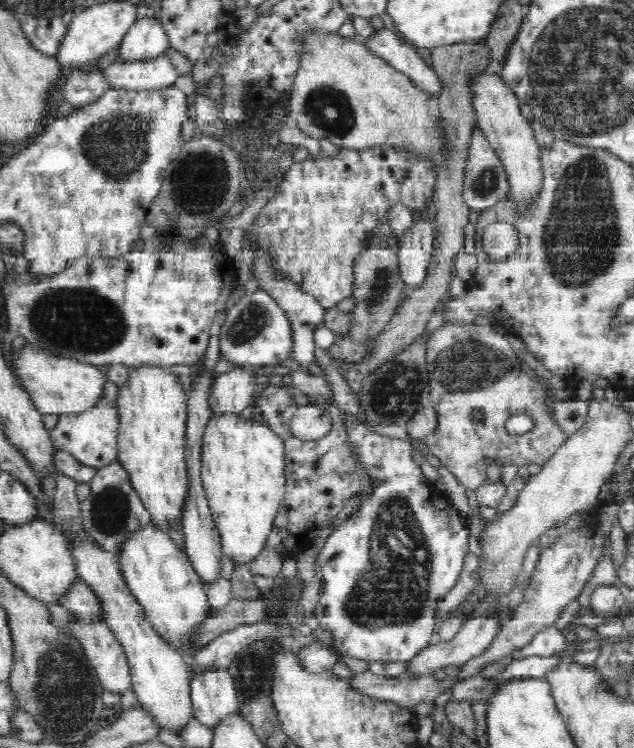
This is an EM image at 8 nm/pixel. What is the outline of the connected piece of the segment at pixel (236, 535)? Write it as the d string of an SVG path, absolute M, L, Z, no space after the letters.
M218 412L212 414L203 434L201 479L214 526L221 538L221 550L235 565L248 565L265 548L267 534L271 531L275 514L283 502L285 492L285 444L281 436L266 423L244 420L238 414Z

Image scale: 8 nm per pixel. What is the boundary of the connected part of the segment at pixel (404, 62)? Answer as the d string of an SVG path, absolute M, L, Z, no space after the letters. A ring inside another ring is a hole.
M381 28L378 34L362 38L362 42L370 51L408 76L420 90L432 95L438 95L442 90L438 73L420 57L414 45L403 44L392 30Z

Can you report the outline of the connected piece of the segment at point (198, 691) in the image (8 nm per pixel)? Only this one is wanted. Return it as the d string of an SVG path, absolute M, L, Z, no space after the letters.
M202 669L190 686L194 719L212 731L226 716L238 712L237 690L228 669Z

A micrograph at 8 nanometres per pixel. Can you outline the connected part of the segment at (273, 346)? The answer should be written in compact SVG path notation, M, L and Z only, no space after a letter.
M259 289L244 295L227 311L219 336L219 350L223 367L232 365L265 367L293 356L294 336L290 318L276 303L276 299Z

